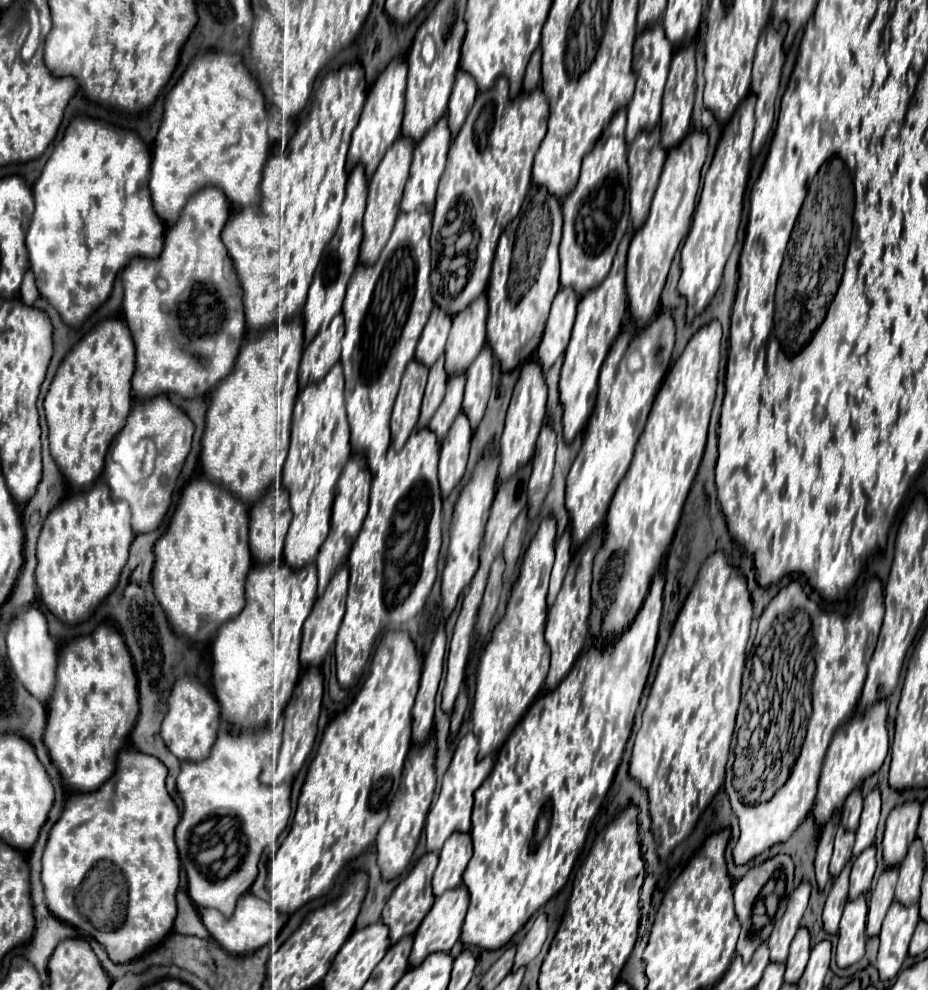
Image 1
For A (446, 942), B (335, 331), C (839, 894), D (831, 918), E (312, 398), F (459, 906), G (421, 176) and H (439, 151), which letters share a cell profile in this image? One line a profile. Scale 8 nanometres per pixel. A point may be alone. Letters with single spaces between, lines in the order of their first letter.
A F
B
C D
E
G H

